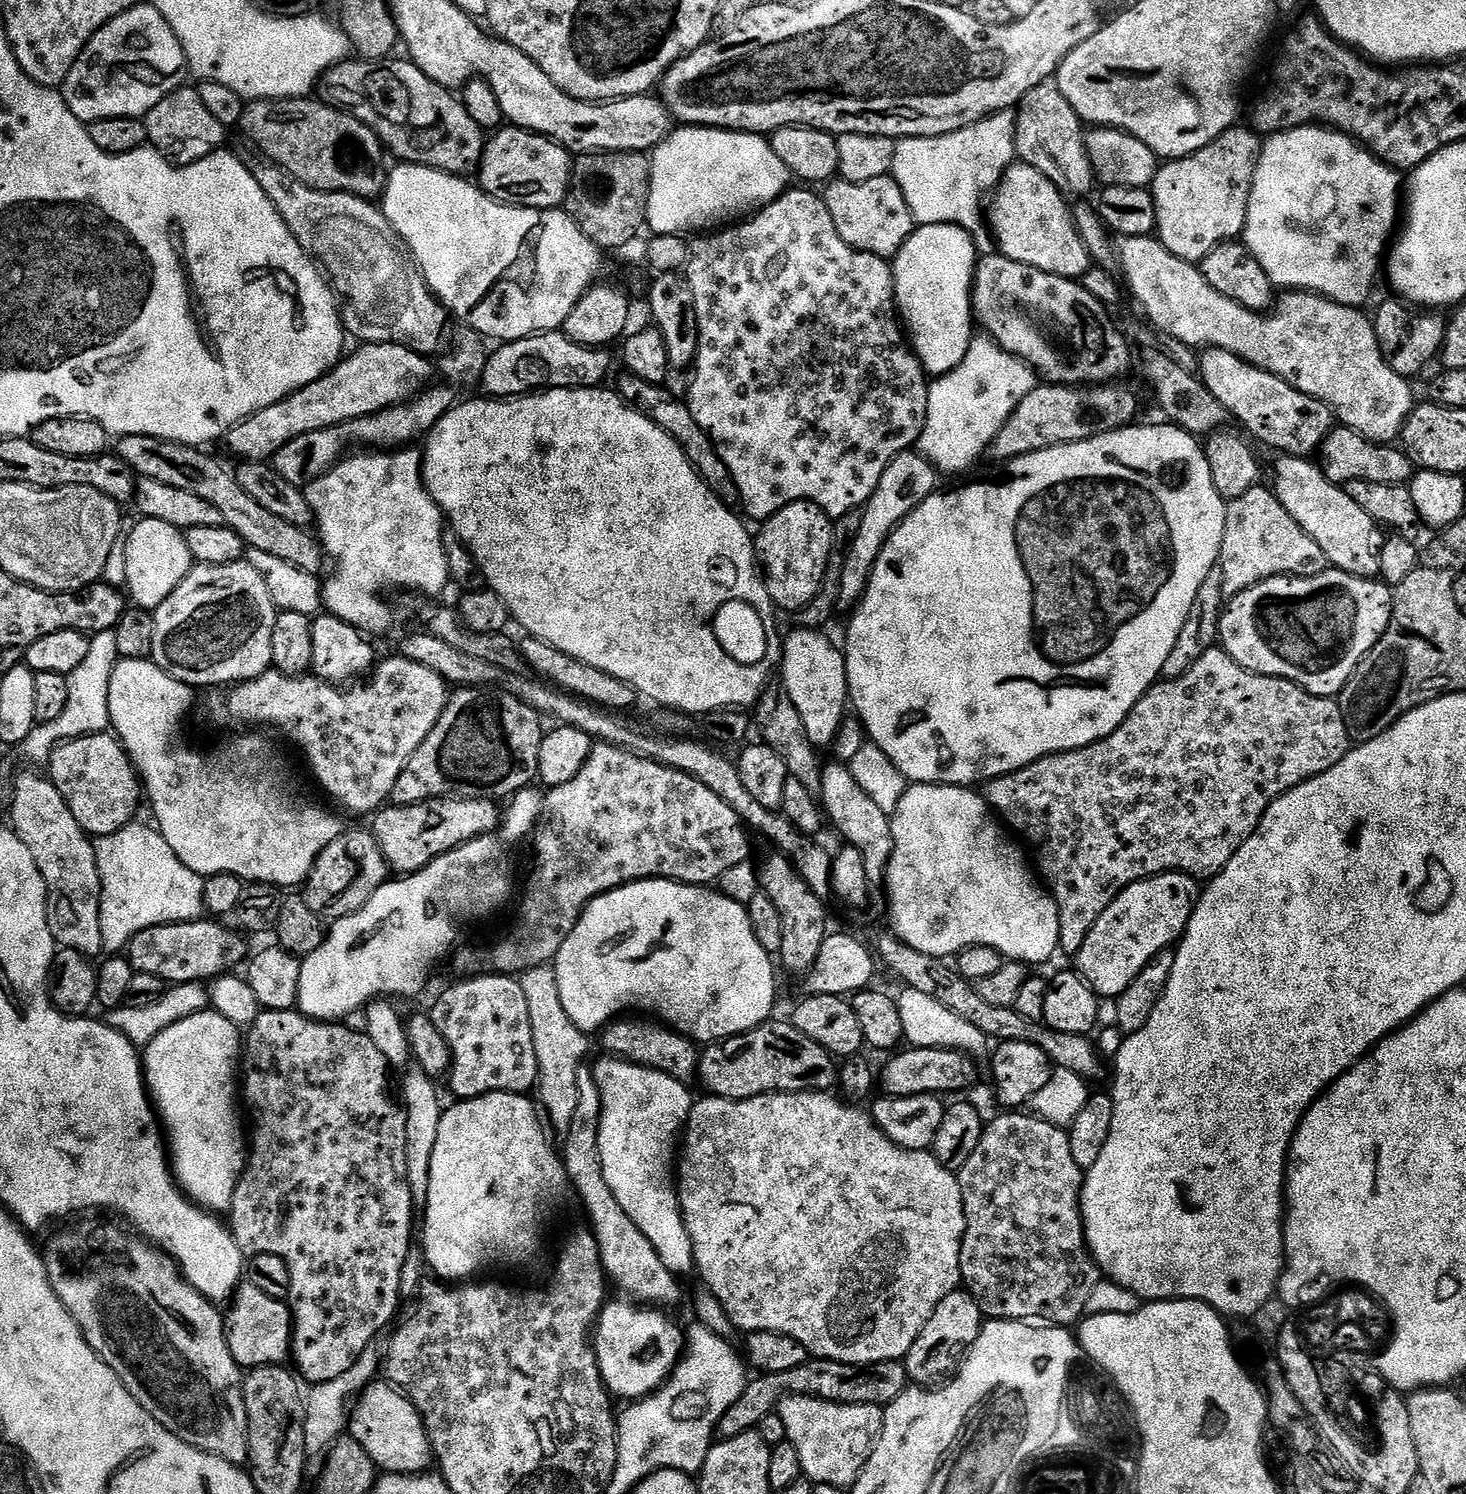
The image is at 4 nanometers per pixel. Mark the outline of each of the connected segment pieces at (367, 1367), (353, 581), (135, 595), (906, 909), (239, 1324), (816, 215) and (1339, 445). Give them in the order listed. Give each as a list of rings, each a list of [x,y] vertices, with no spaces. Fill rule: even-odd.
[[[372,1350],[362,1353],[358,1362],[354,1362],[354,1366],[350,1366],[350,1370],[342,1374],[342,1378],[334,1378],[334,1382],[313,1384],[307,1389],[304,1409],[306,1410],[306,1454],[309,1461],[312,1461],[306,1469],[309,1477],[319,1476],[320,1464],[316,1462],[323,1461],[330,1449],[336,1445],[336,1441],[345,1435],[356,1397],[367,1384],[377,1379],[382,1368],[382,1360],[374,1353],[375,1351]]]
[[[408,446],[403,450],[368,450],[365,456],[349,455],[306,489],[325,557],[336,563],[336,573],[322,584],[323,607],[327,615],[342,618],[342,622],[365,634],[384,632],[388,628],[388,608],[379,592],[400,588],[396,590],[436,598],[450,584],[444,549],[446,517],[424,488],[422,456],[414,449]]]
[[[147,518],[137,521],[128,541],[126,536],[122,544],[126,566],[126,592],[135,607],[155,610],[159,604],[166,602],[166,598],[170,598],[170,594],[174,594],[177,586],[188,577],[194,567],[194,561],[181,529],[170,526],[170,522]]]
[[[912,784],[906,788],[904,796],[898,802],[890,819],[894,834],[894,850],[888,863],[886,893],[888,892],[888,912],[892,915],[890,928],[902,942],[914,946],[914,950],[922,950],[922,954],[941,958],[955,957],[962,949],[970,946],[990,946],[1002,953],[1008,960],[1018,960],[1029,966],[1044,964],[1052,955],[1057,955],[1060,947],[1058,906],[1046,891],[1045,885],[1034,875],[1033,869],[1029,865],[1029,869],[1024,865],[1024,856],[1020,853],[1021,845],[1015,839],[1008,840],[1009,833],[1002,827],[1001,821],[994,815],[987,800],[979,791],[968,786],[954,784]]]
[[[241,1283],[231,1301],[232,1309],[226,1312],[226,1331],[230,1354],[241,1369],[264,1368],[267,1364],[284,1366],[289,1363],[292,1351],[292,1310],[283,1300],[270,1298],[258,1286]]]
[[[804,186],[789,187],[787,192],[751,218],[701,235],[690,244],[686,279],[696,299],[700,345],[696,351],[696,363],[690,372],[692,381],[688,384],[686,403],[694,422],[698,422],[701,430],[711,438],[722,462],[726,462],[738,486],[739,503],[744,504],[743,515],[749,521],[766,521],[778,510],[799,500],[817,504],[830,518],[863,509],[870,494],[874,494],[874,486],[878,486],[878,478],[882,478],[882,470],[886,470],[894,457],[909,451],[919,441],[928,417],[930,380],[920,365],[920,359],[912,351],[898,319],[891,263],[885,257],[859,252],[842,242],[842,234],[838,234],[838,226],[834,226],[834,218],[830,218],[830,210],[826,210],[823,195],[816,193],[815,196],[812,192],[815,191]]]
[[[1343,426],[1333,427],[1318,449],[1318,466],[1331,484],[1350,482],[1378,482],[1379,484],[1407,485],[1414,475],[1414,465],[1406,453],[1396,446],[1376,444],[1362,434]]]

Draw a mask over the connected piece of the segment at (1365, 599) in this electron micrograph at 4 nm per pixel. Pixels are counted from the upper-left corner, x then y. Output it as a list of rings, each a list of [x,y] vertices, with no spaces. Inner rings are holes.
[[[1329,570],[1313,576],[1275,576],[1231,597],[1220,613],[1219,643],[1251,672],[1292,680],[1315,696],[1335,697],[1346,686],[1362,658],[1382,638],[1392,617],[1393,589],[1376,578]]]

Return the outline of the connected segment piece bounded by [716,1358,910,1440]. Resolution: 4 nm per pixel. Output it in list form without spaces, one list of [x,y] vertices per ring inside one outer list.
[[[810,1358],[805,1364],[798,1366],[798,1370],[770,1372],[749,1379],[738,1402],[734,1402],[734,1406],[730,1406],[726,1414],[722,1414],[716,1427],[716,1436],[720,1440],[729,1440],[738,1438],[738,1434],[757,1431],[760,1423],[773,1415],[787,1396],[813,1396],[819,1400],[839,1404],[887,1406],[894,1402],[894,1398],[898,1398],[909,1384],[908,1371],[898,1360],[887,1360],[877,1364],[847,1364]]]

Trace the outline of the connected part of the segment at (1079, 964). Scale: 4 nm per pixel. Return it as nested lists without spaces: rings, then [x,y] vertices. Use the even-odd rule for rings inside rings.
[[[1162,872],[1159,876],[1150,876],[1146,880],[1131,884],[1116,895],[1114,902],[1110,902],[1110,906],[1096,919],[1094,926],[1086,934],[1086,942],[1082,942],[1074,957],[1075,971],[1080,973],[1097,996],[1120,996],[1122,990],[1126,990],[1126,986],[1130,986],[1130,982],[1134,982],[1134,978],[1142,974],[1142,966],[1146,966],[1150,958],[1154,958],[1162,950],[1172,948],[1179,941],[1184,935],[1193,908],[1200,901],[1202,888],[1196,884],[1199,884],[1197,877],[1187,876],[1185,872]]]

